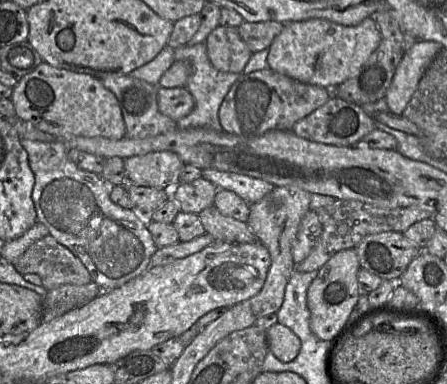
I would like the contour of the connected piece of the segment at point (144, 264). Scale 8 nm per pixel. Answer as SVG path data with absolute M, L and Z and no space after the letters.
M21 139L28 154L30 169L35 177L32 199L38 222L44 224L49 234L80 259L88 270L91 281L102 291L108 291L143 274L148 268L157 247L147 228L146 220L136 210L124 209L110 199L110 186L101 175L79 168L68 155L66 141L49 142Z

